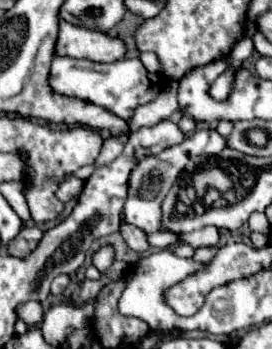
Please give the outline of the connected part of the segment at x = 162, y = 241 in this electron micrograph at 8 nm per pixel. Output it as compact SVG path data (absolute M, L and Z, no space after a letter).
M157 231L149 235L149 243L153 249L169 249L175 243L179 243L179 235L171 233L171 231Z

